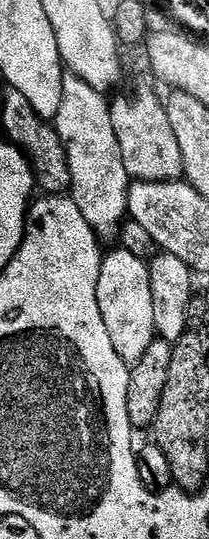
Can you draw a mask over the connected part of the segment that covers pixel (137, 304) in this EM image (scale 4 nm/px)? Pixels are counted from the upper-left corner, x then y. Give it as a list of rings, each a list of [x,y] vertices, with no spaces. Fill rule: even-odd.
[[[116,248],[102,259],[100,280],[96,284],[96,300],[100,304],[100,316],[104,316],[104,328],[112,336],[116,352],[128,364],[133,364],[148,352],[148,344],[156,337],[154,325],[156,315],[152,312],[152,280],[150,263],[136,256],[131,250]]]

